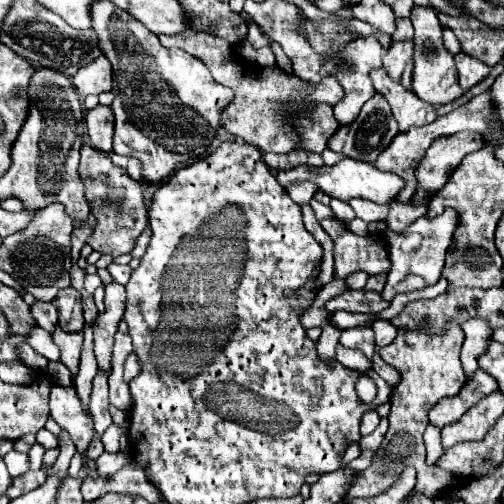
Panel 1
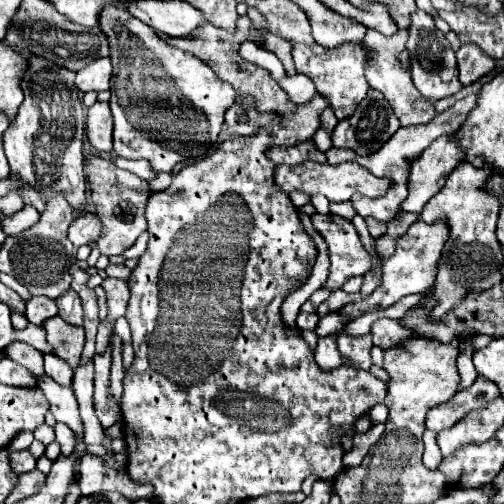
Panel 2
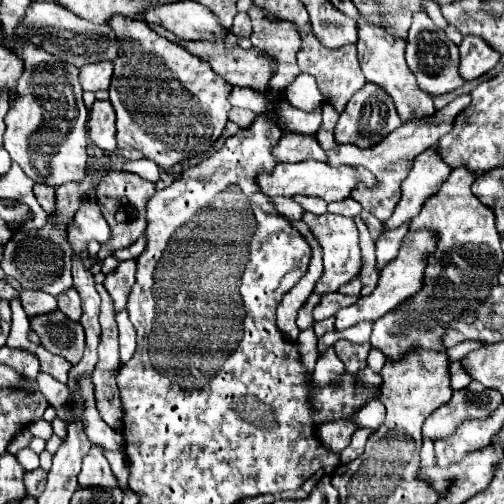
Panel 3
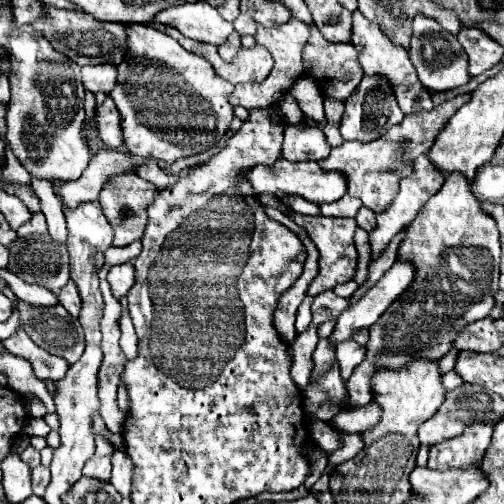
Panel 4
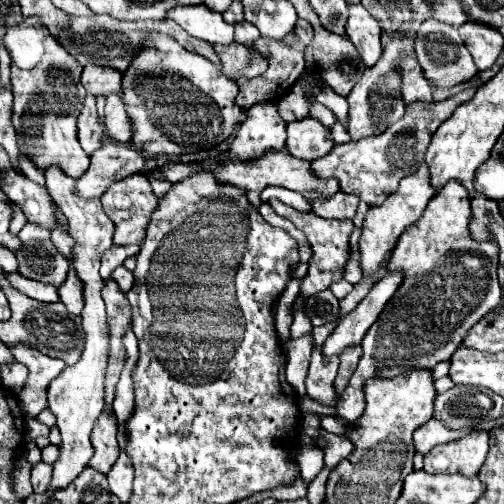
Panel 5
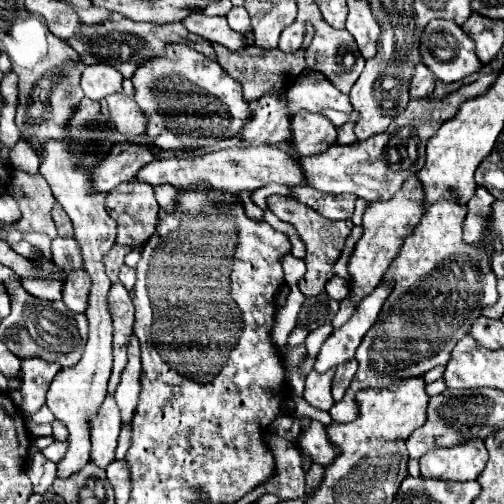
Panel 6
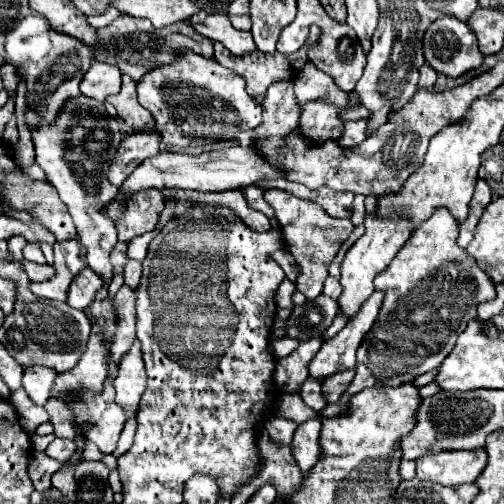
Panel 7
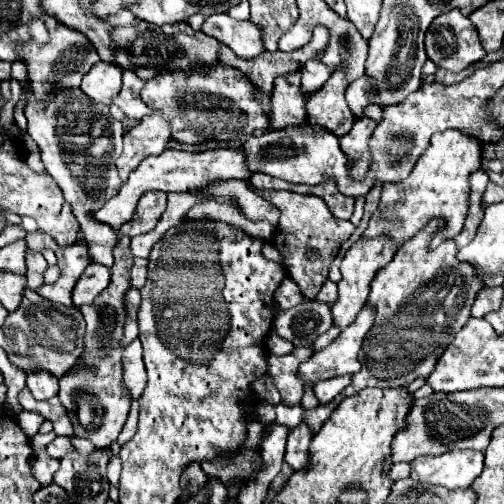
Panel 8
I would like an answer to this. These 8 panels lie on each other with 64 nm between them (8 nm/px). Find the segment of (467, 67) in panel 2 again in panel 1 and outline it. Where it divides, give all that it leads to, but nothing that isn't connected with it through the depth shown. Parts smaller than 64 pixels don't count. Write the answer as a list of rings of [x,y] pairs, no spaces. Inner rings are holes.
[[[458,52],[456,54],[456,68],[458,68],[458,78],[460,78],[460,86],[464,90],[472,88],[474,84],[478,84],[480,80],[484,80],[490,74],[490,66],[466,52]]]

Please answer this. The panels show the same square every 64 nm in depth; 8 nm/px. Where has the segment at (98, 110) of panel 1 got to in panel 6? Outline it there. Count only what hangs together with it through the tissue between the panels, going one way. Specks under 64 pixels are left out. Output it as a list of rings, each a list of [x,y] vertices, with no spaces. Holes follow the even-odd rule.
[[[124,80],[124,88],[120,94],[106,96],[110,108],[110,124],[118,128],[128,140],[136,136],[144,136],[148,126],[148,116],[138,108],[134,100],[134,86],[132,80]]]

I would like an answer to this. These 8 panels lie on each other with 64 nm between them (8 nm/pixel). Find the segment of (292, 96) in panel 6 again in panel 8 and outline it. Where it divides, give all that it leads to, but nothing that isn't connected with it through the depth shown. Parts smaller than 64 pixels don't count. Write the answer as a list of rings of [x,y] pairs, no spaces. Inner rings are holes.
[[[318,58],[308,60],[302,68],[302,88],[304,88],[304,92],[310,94],[310,92],[322,88],[326,84],[326,80],[330,78],[330,74],[332,72],[324,64],[320,64]]]

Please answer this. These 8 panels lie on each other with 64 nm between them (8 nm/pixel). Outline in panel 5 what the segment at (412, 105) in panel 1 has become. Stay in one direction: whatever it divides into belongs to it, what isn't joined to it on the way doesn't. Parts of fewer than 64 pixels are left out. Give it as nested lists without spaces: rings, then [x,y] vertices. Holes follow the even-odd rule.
[[[350,4],[350,18],[346,22],[346,34],[354,42],[362,62],[366,66],[376,64],[376,60],[382,54],[382,46],[380,46],[382,28],[362,4]],[[406,60],[402,66],[402,96],[404,102],[416,102],[416,100],[426,100],[432,102],[432,82],[424,76],[424,70],[416,60]]]

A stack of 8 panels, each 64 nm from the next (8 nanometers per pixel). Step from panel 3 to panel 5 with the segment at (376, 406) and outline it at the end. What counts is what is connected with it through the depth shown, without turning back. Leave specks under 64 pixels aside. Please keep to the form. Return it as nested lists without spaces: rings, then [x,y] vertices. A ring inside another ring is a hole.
[[[318,416],[318,418],[320,418],[322,428],[326,428],[326,430],[332,432],[332,434],[344,434],[344,432],[350,428],[350,424],[340,422],[340,420],[336,420],[334,416]]]

